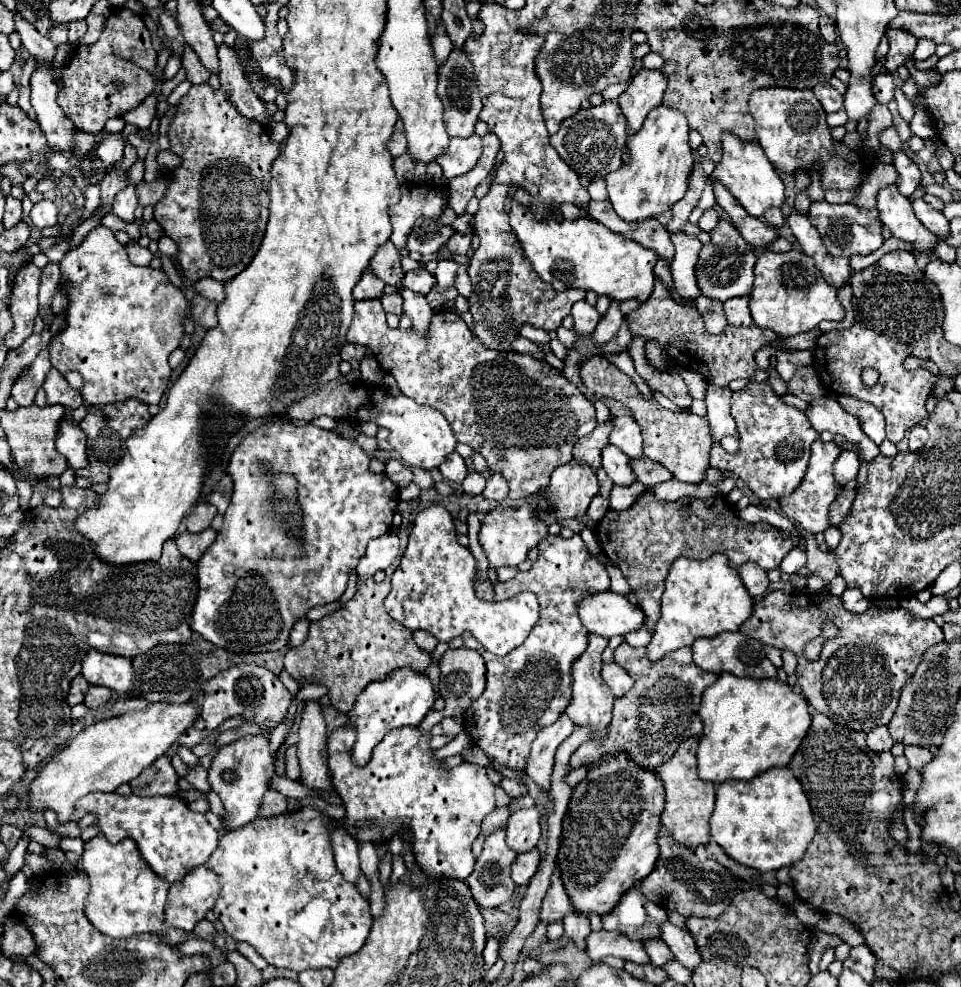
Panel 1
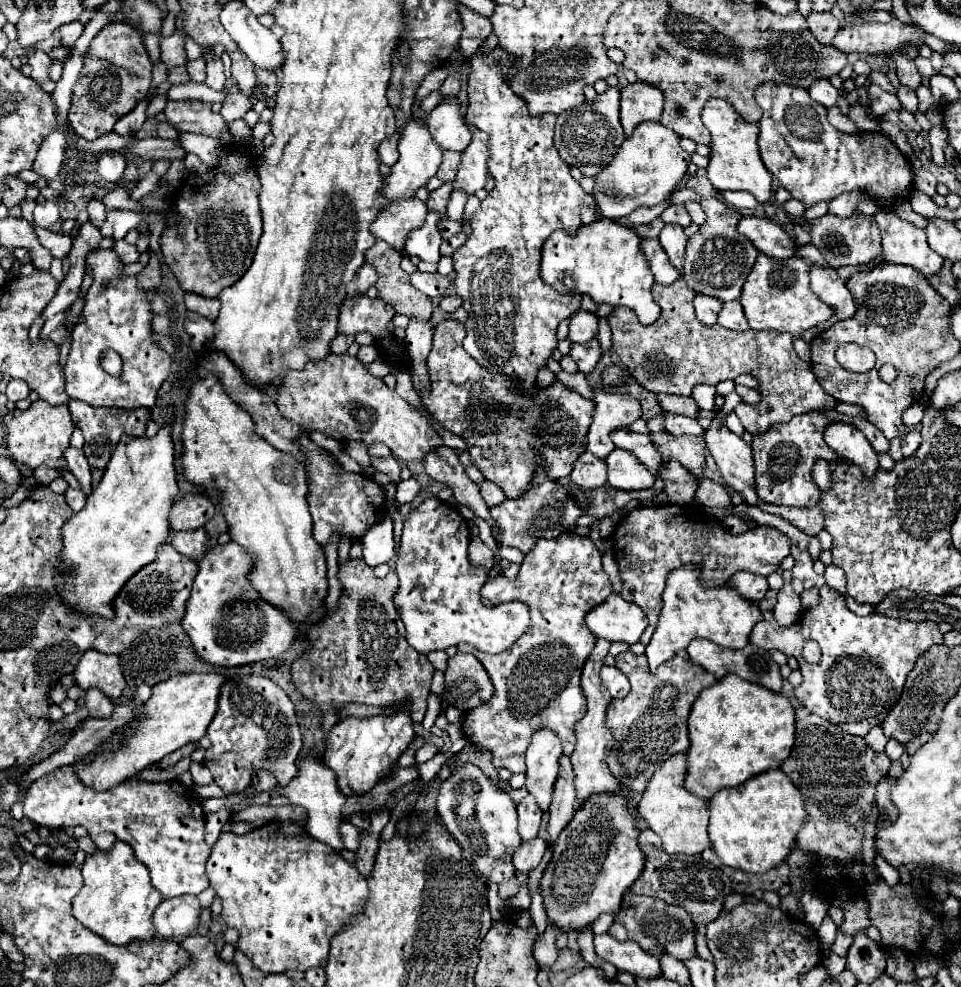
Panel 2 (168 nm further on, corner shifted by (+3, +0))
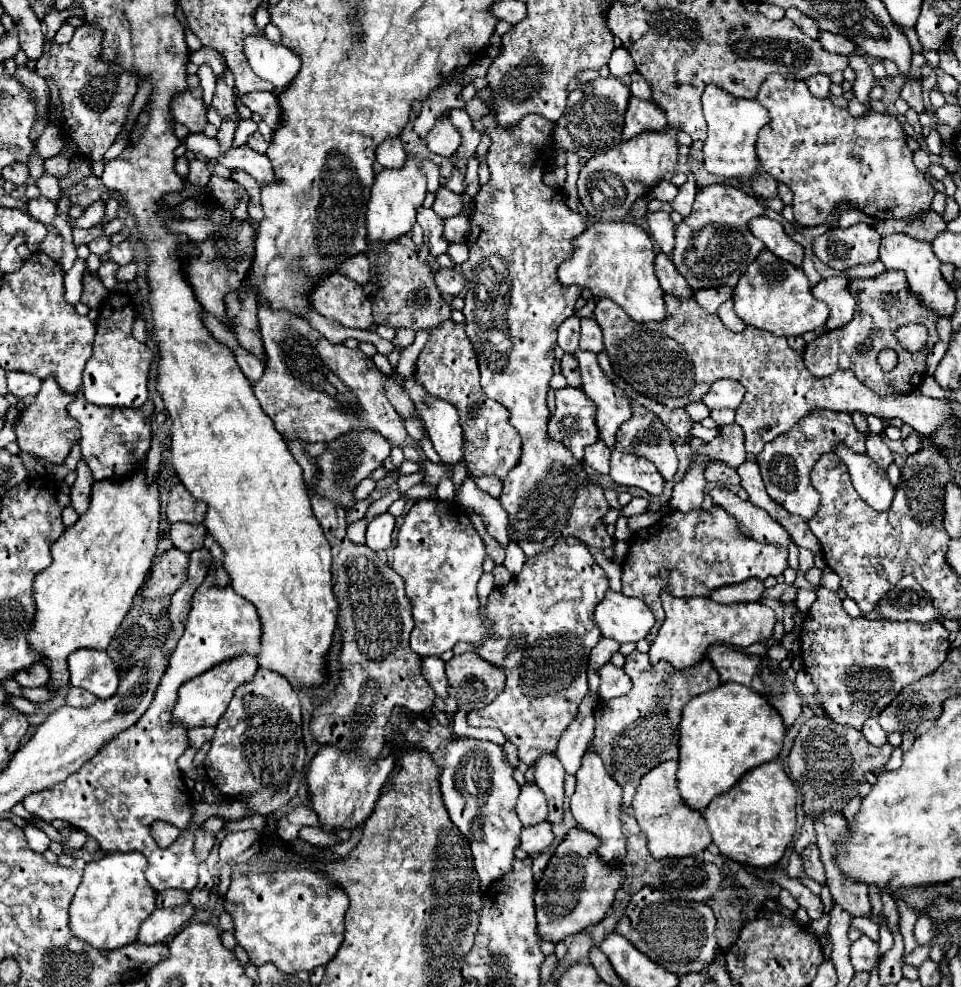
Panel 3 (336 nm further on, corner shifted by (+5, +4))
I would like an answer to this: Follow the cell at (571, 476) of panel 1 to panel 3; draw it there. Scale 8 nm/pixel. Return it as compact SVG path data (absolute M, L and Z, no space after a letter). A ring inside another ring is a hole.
M597 441L595 445L589 445L585 449L585 457L583 459L597 473L607 475L609 473L609 457L611 457L611 449L607 445L603 445L603 441Z

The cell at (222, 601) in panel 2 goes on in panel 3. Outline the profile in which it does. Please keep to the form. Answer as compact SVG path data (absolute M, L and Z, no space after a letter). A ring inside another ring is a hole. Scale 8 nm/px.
M209 569L205 581L193 595L185 633L169 659L167 673L163 673L147 713L143 713L131 729L125 729L103 745L103 749L99 749L87 765L81 765L75 775L51 789L27 795L23 799L23 807L47 823L53 819L69 821L73 827L91 835L105 853L141 851L147 857L147 881L155 891L169 887L191 891L197 885L199 865L193 851L195 837L193 831L189 831L193 799L177 767L179 755L189 745L187 731L181 725L171 725L171 709L177 701L177 689L181 683L233 657L245 653L257 657L263 635L261 629L263 625L257 609L245 597L233 593L231 585L219 585L215 569ZM153 821L167 821L175 825L181 831L179 839L167 849L161 849L149 833L149 825Z

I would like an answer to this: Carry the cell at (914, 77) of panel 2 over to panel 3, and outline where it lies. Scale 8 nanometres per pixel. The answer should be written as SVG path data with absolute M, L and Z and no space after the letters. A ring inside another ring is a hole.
M907 79L907 83L901 89L901 99L905 99L909 103L911 109L915 109L917 113L921 113L923 107L923 99L921 99L921 81L919 79Z

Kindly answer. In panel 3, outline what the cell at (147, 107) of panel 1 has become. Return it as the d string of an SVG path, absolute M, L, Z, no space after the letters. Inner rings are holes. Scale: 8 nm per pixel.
M247 93L247 95L237 95L237 103L245 103L253 113L259 113L261 119L275 129L279 125L281 109L275 93Z

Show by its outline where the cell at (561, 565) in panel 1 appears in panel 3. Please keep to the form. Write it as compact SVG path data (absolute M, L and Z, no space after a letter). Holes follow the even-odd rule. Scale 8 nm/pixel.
M565 537L557 541L547 553L537 553L529 557L523 565L523 571L515 575L507 585L495 587L489 595L489 603L481 613L493 619L493 627L489 629L489 637L483 645L457 643L453 653L473 651L491 665L499 667L507 675L505 689L493 699L493 703L483 709L475 709L467 713L467 723L473 727L497 727L507 741L517 747L519 761L531 765L545 751L555 751L557 741L563 731L575 719L579 703L589 693L587 689L587 661L593 645L601 639L599 627L593 621L595 605L605 597L609 589L609 581L605 571L595 563L587 545L575 537Z

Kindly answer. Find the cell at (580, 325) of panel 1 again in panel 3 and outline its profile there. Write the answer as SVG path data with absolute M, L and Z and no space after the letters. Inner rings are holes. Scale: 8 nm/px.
M581 319L581 349L599 353L603 351L603 335L599 329L599 323L595 319Z

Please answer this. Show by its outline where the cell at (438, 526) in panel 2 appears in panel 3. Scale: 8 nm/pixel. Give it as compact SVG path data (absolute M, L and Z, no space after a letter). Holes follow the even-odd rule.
M419 499L409 513L403 517L403 525L397 533L397 547L393 549L393 569L403 577L407 597L413 605L415 627L411 631L411 649L421 657L441 655L453 649L455 643L465 641L471 645L483 645L487 639L489 623L481 615L481 605L477 597L477 581L483 573L485 543L477 535L475 527L469 521L469 515L463 507L439 499Z

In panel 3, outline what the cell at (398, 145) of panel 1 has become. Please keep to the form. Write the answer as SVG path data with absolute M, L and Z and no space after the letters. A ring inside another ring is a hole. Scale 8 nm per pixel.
M395 137L395 139L387 139L377 147L377 161L387 167L387 169L397 169L405 163L405 149L403 143Z

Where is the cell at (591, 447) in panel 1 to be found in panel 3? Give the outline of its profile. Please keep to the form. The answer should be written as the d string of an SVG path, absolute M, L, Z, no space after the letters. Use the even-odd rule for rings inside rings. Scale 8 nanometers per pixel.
M577 349L573 355L579 363L579 371L581 371L581 379L583 379L581 389L597 407L595 425L599 429L599 439L607 447L613 447L619 425L623 425L625 421L631 419L631 413L633 413L631 399L625 391L621 391L617 385L613 385L607 379L607 375L603 373L603 369L597 363L595 353Z

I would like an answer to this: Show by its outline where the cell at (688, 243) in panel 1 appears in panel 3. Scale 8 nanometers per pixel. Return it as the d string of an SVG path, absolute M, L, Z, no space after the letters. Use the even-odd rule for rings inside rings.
M657 211L657 213L649 213L649 231L657 243L657 247L671 255L673 253L673 245L675 245L675 223L671 221L669 213L665 211Z

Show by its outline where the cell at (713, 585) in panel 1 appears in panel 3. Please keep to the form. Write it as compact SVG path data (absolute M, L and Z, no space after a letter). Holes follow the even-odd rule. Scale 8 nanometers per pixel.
M663 589L663 609L665 621L659 629L657 639L651 643L649 659L651 665L659 661L671 663L675 669L685 669L703 659L711 643L725 643L733 647L749 647L761 639L773 635L775 613L763 603L731 603L719 605L711 597L675 597L671 591Z

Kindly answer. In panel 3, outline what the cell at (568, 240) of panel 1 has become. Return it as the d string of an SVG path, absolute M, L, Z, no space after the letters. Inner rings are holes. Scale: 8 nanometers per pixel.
M593 223L585 233L575 237L573 253L557 269L557 281L561 285L587 287L595 299L611 299L623 307L623 311L643 321L663 321L663 289L653 271L653 243L643 227L635 223Z

